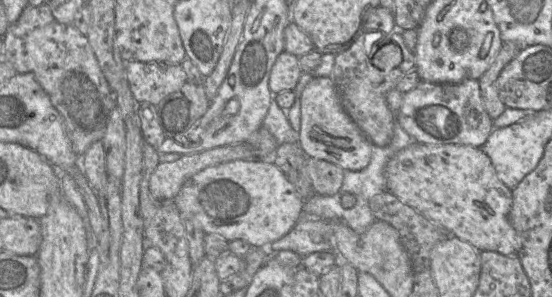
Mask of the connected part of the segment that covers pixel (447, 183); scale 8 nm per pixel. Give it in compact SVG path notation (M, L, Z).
M414 142L389 159L385 177L389 192L445 228L450 235L468 242L480 252L494 251L506 256L518 254L521 239L509 220L512 189L499 179L482 148Z

